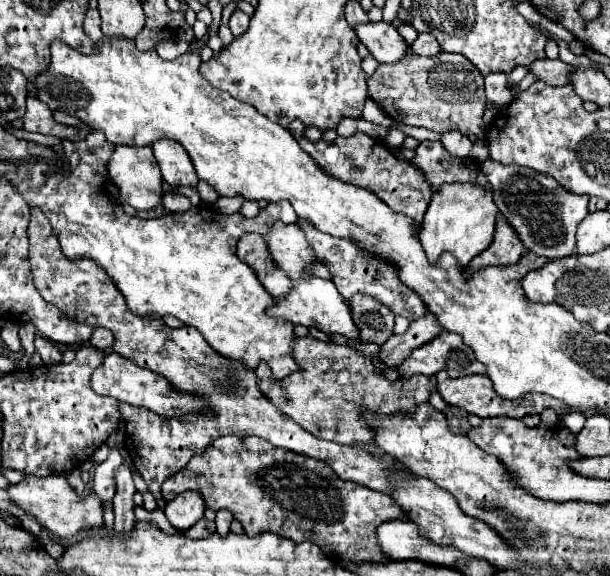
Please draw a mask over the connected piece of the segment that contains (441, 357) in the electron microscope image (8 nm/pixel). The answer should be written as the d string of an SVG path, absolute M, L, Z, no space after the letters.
M443 332L431 342L415 348L411 356L399 366L399 374L409 378L413 374L433 376L439 370L449 372L451 378L467 374L487 374L485 364L477 362L473 350L461 340L459 334Z

